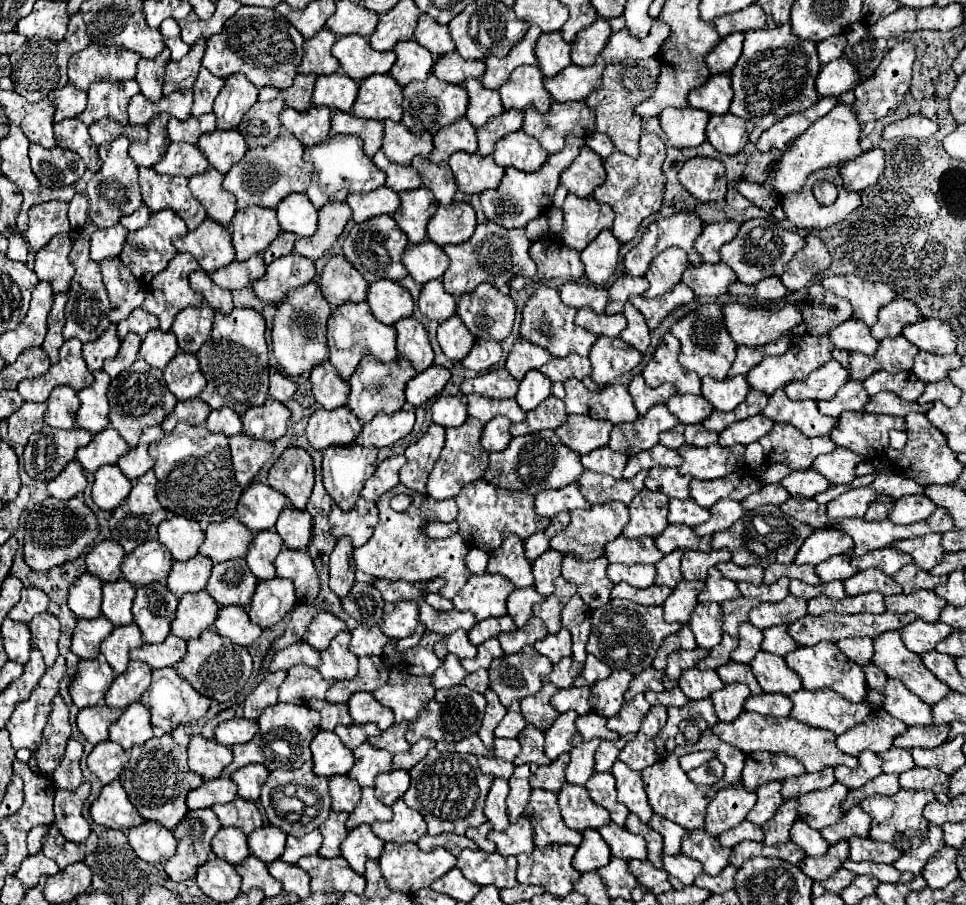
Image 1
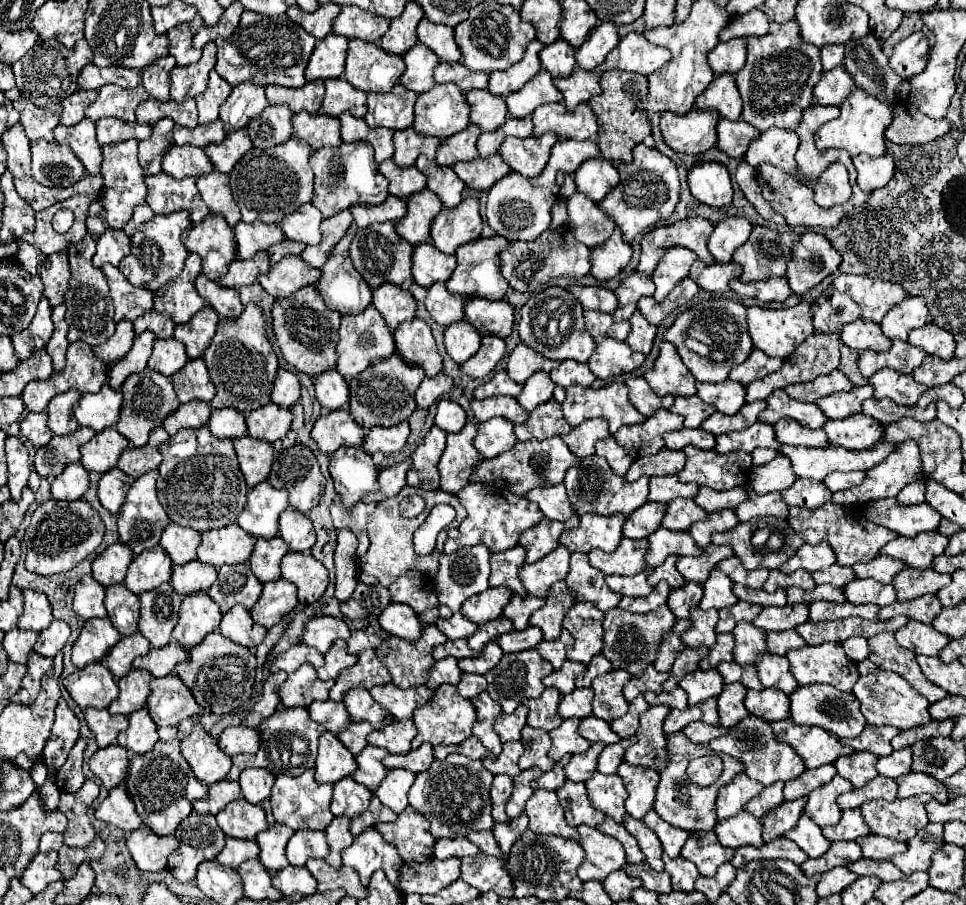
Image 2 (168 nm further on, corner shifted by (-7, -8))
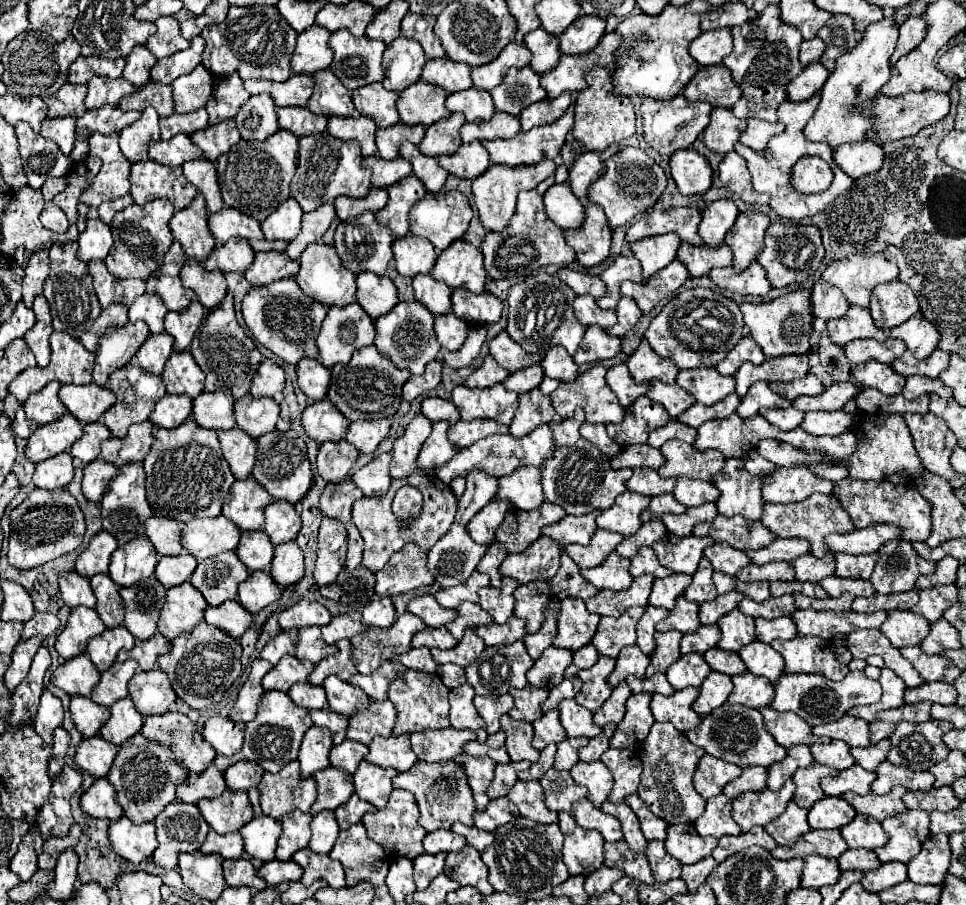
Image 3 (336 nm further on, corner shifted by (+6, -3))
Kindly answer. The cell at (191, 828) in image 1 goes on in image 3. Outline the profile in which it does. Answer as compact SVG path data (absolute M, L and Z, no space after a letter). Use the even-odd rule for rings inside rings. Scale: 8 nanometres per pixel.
M174 800L154 820L158 834L158 848L152 854L156 866L172 870L176 868L180 852L196 852L210 826L202 818L196 804Z

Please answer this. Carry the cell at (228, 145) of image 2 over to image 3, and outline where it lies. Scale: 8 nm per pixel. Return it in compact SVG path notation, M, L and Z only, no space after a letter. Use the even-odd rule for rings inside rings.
M226 120L216 126L208 126L206 130L198 130L190 138L198 148L202 148L204 158L214 162L220 154L226 154L230 146L234 146L240 140L240 132L234 120Z

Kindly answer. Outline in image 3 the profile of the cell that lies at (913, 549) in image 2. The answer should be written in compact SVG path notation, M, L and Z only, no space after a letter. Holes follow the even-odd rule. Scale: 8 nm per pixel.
M878 524L878 526L866 526L856 528L850 534L830 534L826 536L826 546L830 552L846 552L846 554L870 554L878 552L878 548L888 542L900 538L900 530L890 524Z

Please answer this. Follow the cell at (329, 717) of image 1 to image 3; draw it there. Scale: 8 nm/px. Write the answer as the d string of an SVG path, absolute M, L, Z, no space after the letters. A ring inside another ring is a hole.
M302 682L298 686L292 686L288 690L288 696L302 708L326 708L326 694L324 694L324 688L322 686L314 686L310 682Z

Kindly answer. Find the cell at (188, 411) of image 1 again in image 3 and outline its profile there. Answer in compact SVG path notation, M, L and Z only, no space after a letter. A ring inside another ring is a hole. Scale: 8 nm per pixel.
M166 394L154 404L150 422L158 428L176 428L192 414L192 400L184 394Z

